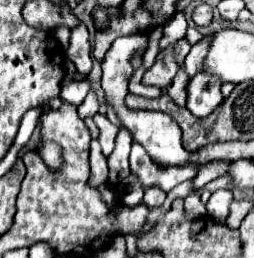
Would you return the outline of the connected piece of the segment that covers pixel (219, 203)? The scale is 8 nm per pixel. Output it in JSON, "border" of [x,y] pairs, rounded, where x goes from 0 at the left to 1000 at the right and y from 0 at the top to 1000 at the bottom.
{"border":[[[854,736],[854,744],[839,744],[823,783],[815,783],[823,837],[846,845],[854,860],[886,860],[886,845],[902,837],[909,783],[917,783],[917,744],[909,736]]]}

